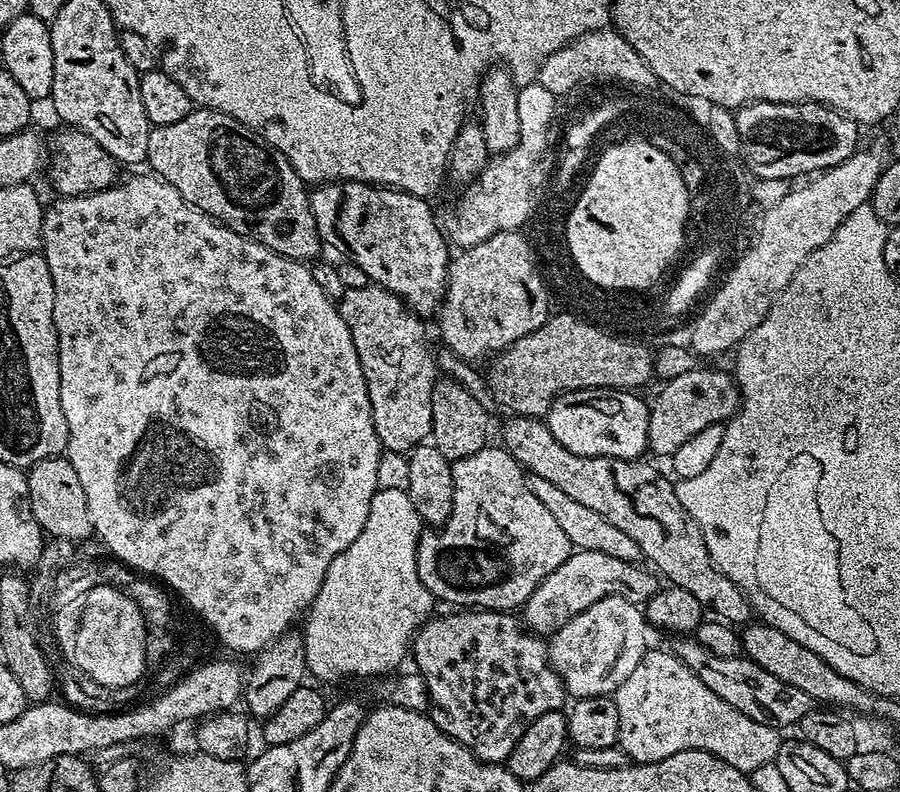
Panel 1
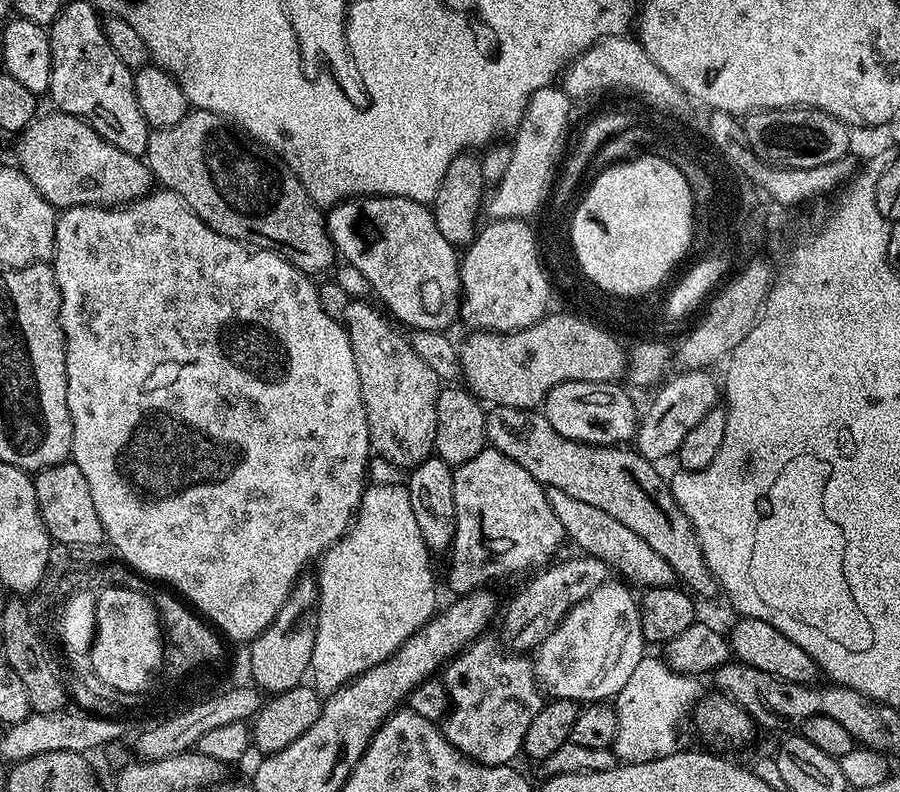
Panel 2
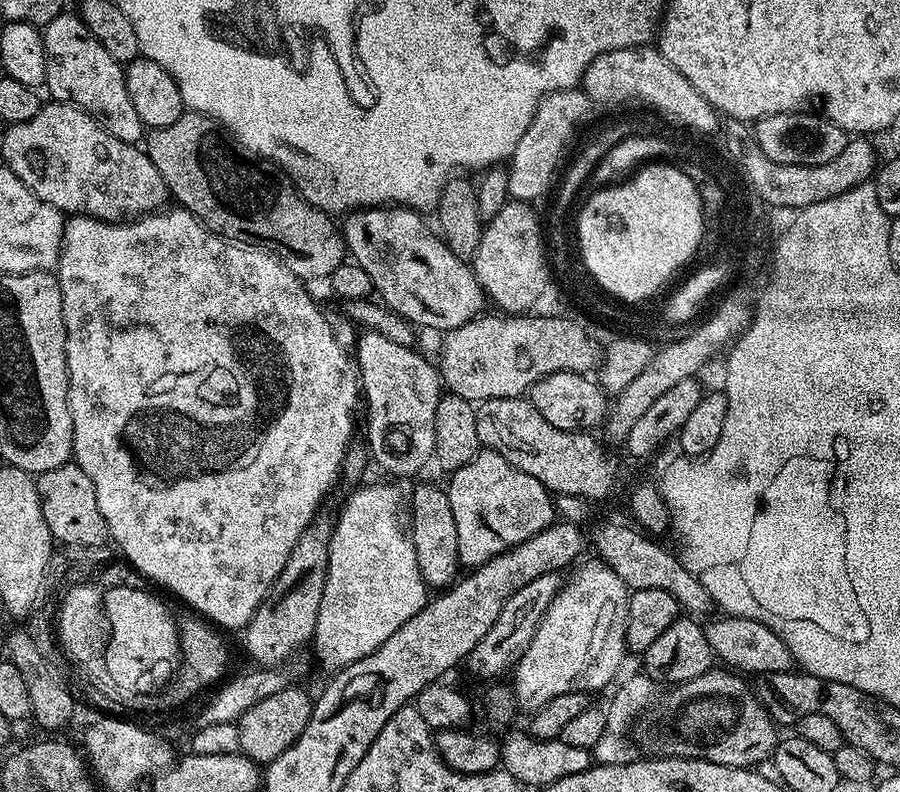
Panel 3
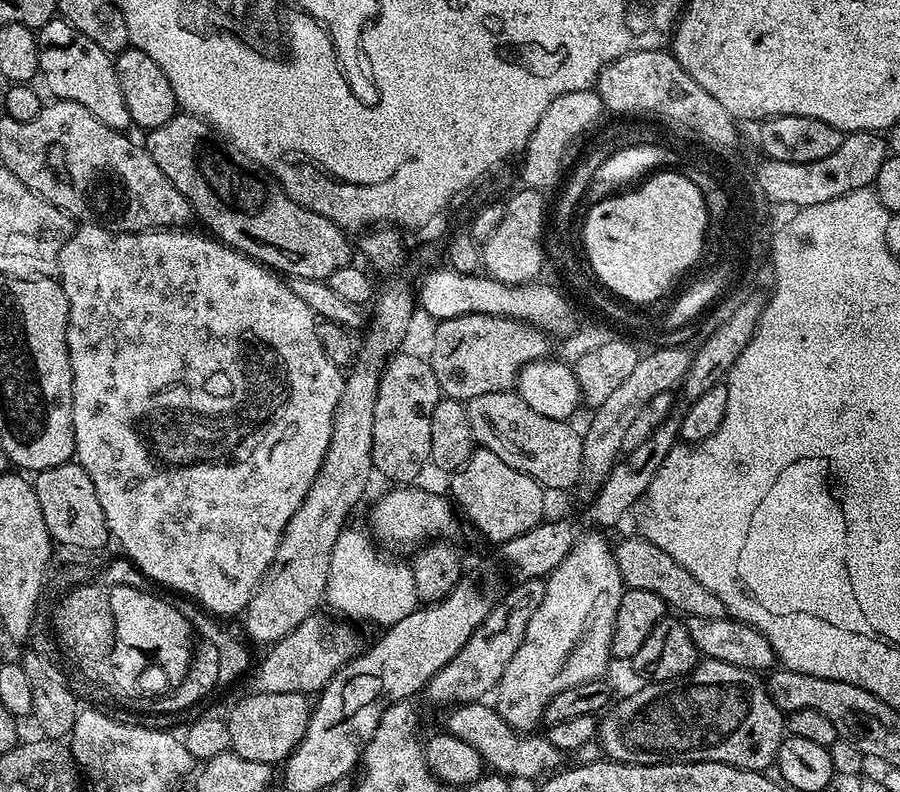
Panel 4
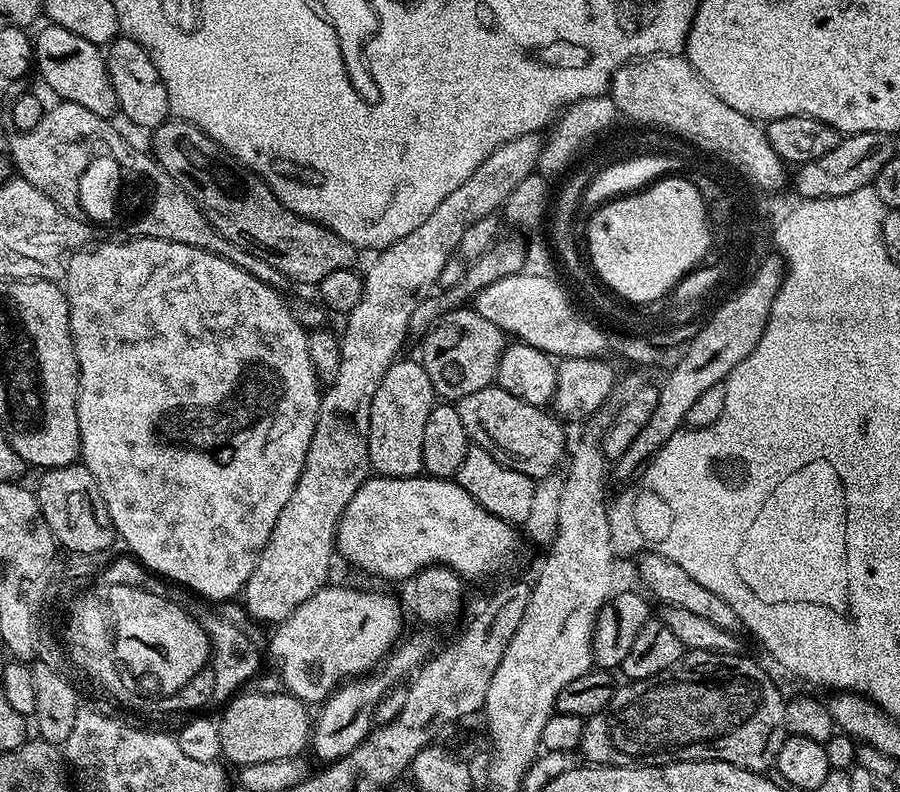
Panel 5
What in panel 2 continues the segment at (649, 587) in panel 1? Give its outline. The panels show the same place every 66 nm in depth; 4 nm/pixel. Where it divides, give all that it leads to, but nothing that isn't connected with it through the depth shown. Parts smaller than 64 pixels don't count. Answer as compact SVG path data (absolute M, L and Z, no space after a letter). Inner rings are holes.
M576 554L573 560L559 560L537 571L531 577L533 580L509 602L504 612L503 639L510 645L511 651L524 654L539 648L540 643L555 630L573 604L582 602L599 584L609 579L610 569L593 556Z

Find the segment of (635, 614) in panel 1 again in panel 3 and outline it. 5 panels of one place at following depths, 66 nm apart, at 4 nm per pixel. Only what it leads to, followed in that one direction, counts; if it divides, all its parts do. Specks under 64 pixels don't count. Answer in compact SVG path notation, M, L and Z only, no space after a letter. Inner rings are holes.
M599 558L585 559L552 599L526 654L511 673L510 692L517 705L535 710L567 692L595 694L621 675L627 642L630 590Z

